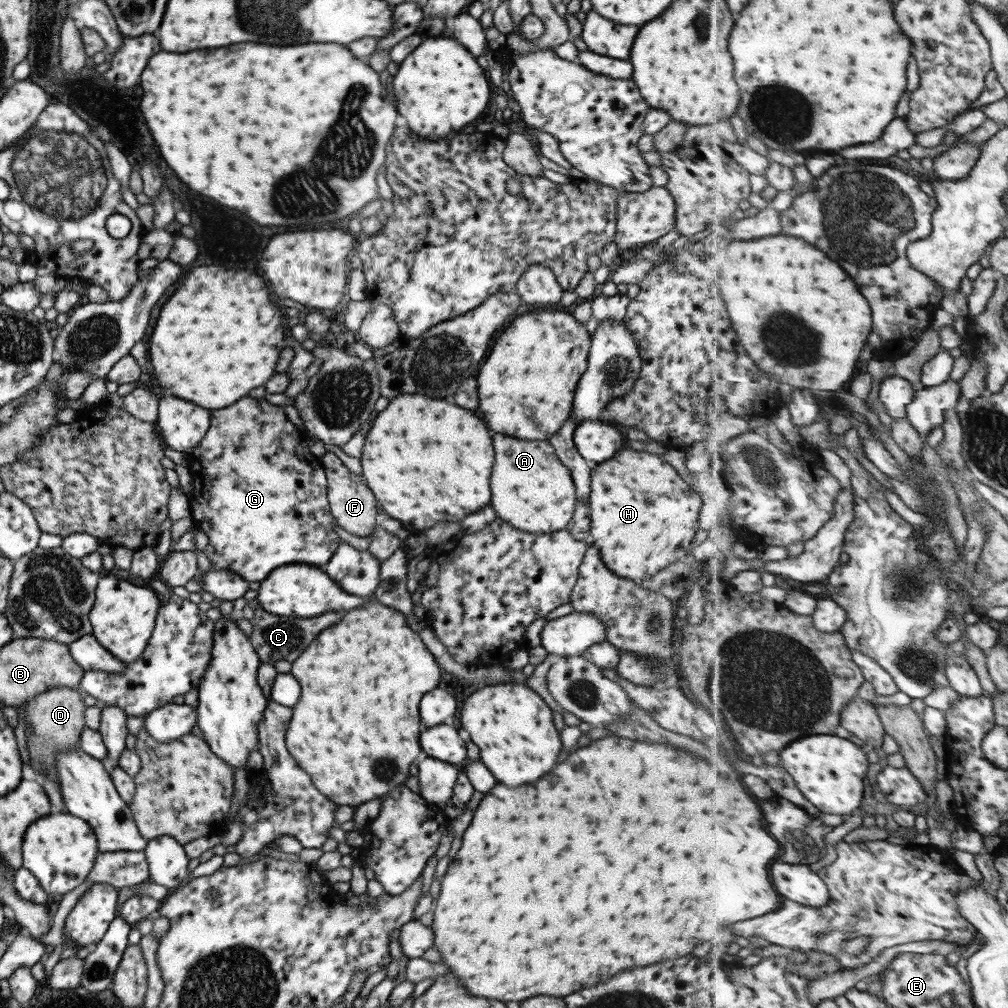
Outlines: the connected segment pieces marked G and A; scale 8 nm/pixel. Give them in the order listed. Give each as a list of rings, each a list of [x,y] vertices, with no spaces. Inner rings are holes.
[[[241,398],[227,408],[209,412],[209,428],[203,438],[188,451],[190,459],[187,468],[193,484],[190,493],[190,520],[193,526],[204,532],[208,538],[203,551],[207,560],[210,560],[213,569],[233,571],[247,582],[257,582],[263,580],[273,568],[277,568],[285,562],[301,562],[303,560],[305,563],[321,566],[332,557],[337,548],[337,542],[340,541],[333,531],[334,518],[330,515],[326,499],[326,476],[320,464],[320,458],[309,451],[303,438],[304,434],[305,431],[299,430],[285,417],[281,406],[270,404],[264,398],[257,398],[257,400],[255,398]]]
[[[491,434],[495,462],[491,468],[491,506],[497,518],[513,528],[530,533],[565,529],[575,508],[575,488],[569,470],[559,462],[546,440],[517,440],[505,434]]]

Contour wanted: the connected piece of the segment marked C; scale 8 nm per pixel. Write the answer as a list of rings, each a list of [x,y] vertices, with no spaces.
[[[253,604],[253,619],[251,620],[252,632],[249,637],[250,643],[253,645],[260,662],[272,664],[278,660],[286,660],[287,662],[293,662],[303,649],[313,638],[319,630],[331,626],[335,620],[339,620],[343,616],[343,612],[337,612],[337,618],[335,618],[335,612],[325,612],[323,616],[317,616],[317,618],[295,618],[287,616],[277,616],[265,612],[260,606]]]

